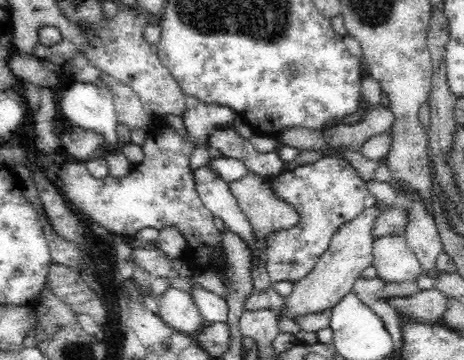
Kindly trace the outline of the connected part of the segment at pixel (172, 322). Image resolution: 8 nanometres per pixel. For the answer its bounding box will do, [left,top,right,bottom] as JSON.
[160,287,208,339]

